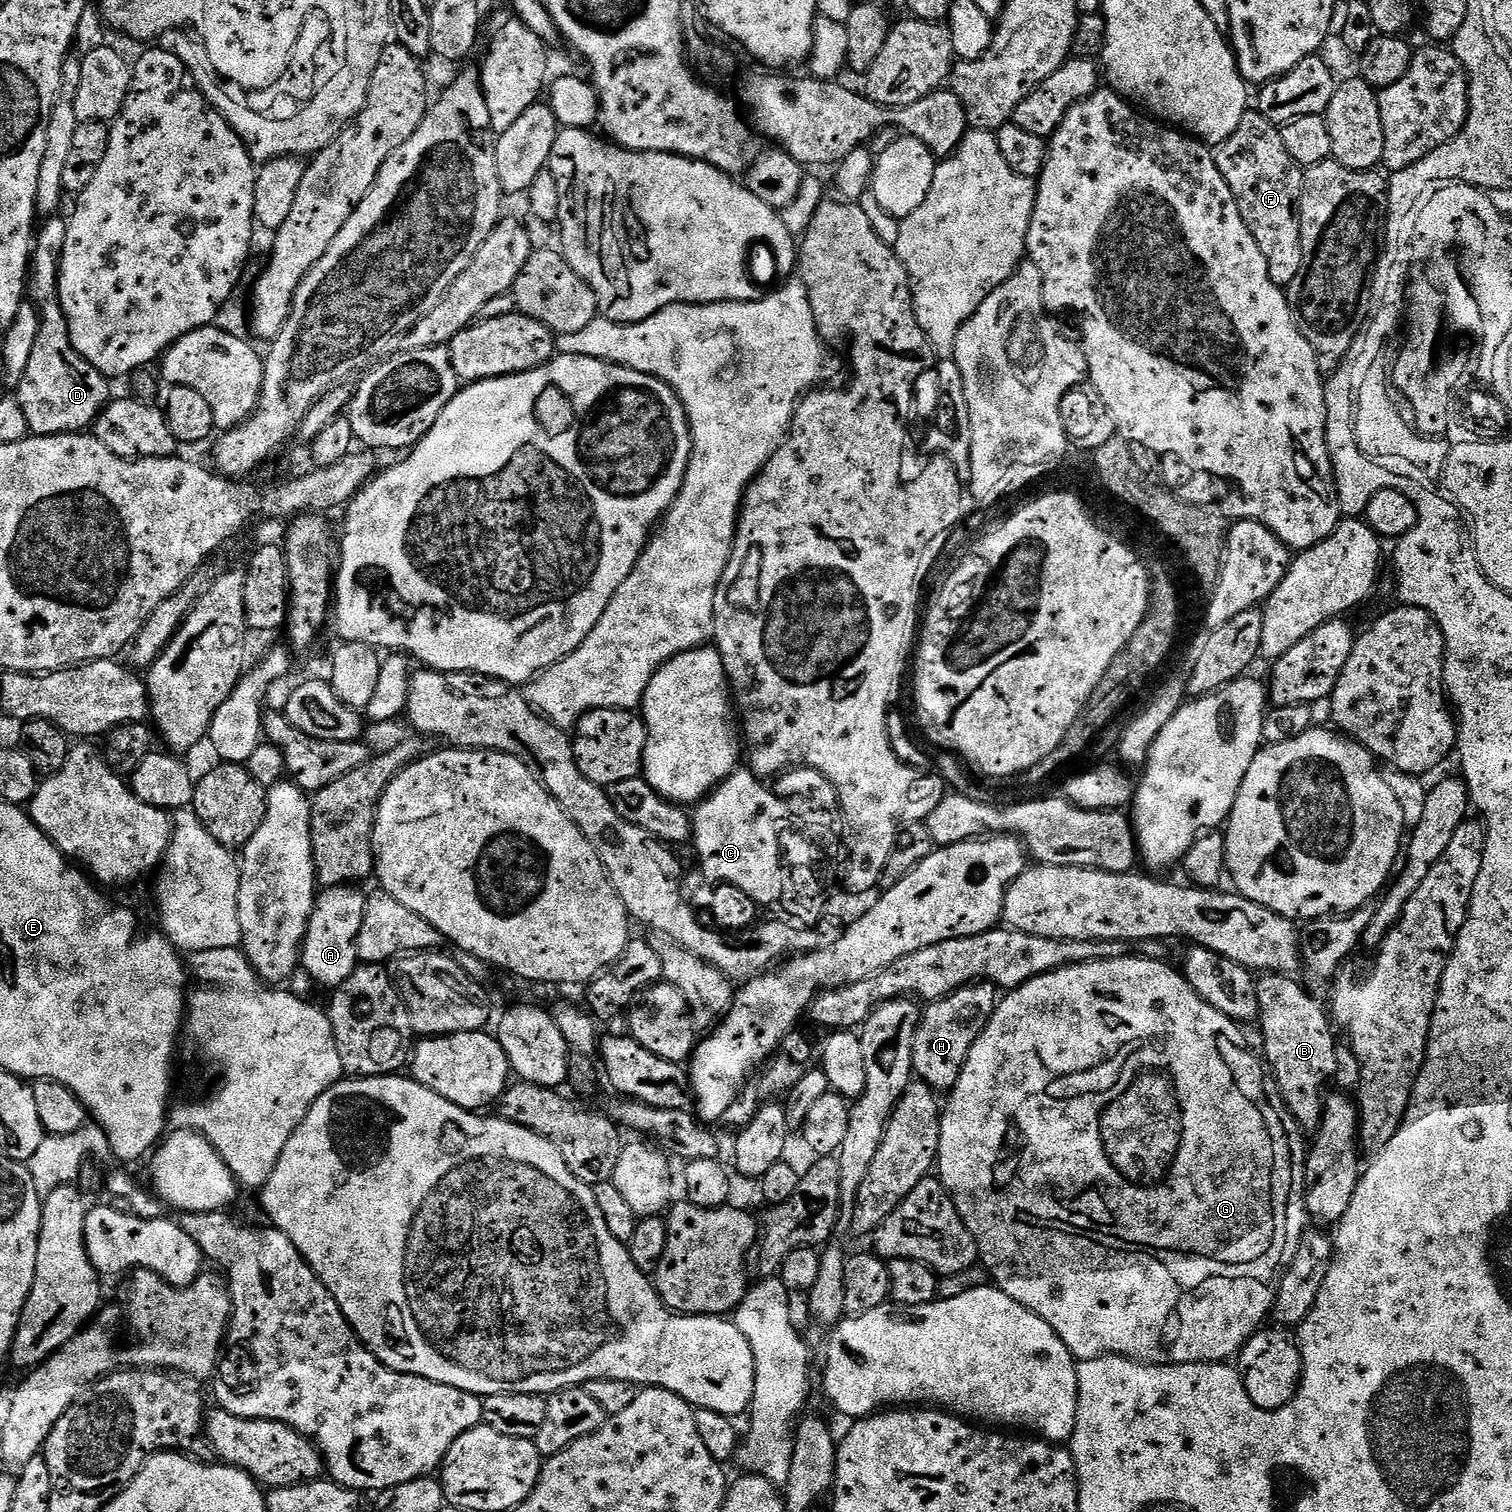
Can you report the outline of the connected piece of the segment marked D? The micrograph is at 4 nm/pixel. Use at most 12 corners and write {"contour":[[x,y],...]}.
{"contour":[[67,219],[39,225],[27,291],[40,314],[15,389],[34,436],[91,429],[109,377],[74,350],[60,301]]}

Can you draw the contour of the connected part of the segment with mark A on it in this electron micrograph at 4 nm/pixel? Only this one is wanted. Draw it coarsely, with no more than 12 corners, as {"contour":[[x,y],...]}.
{"contour":[[368,896],[316,897],[302,968],[335,990],[358,967]]}

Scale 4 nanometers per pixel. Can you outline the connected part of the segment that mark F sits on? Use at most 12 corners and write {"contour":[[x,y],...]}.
{"contour":[[1259,110],[1215,149],[1270,278],[1304,270],[1305,169]]}

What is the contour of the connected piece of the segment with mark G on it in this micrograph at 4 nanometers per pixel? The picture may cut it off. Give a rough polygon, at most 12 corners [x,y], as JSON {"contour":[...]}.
{"contour":[[1164,960],[1011,989],[940,1117],[1077,1361],[1228,1362],[1304,1194]]}

